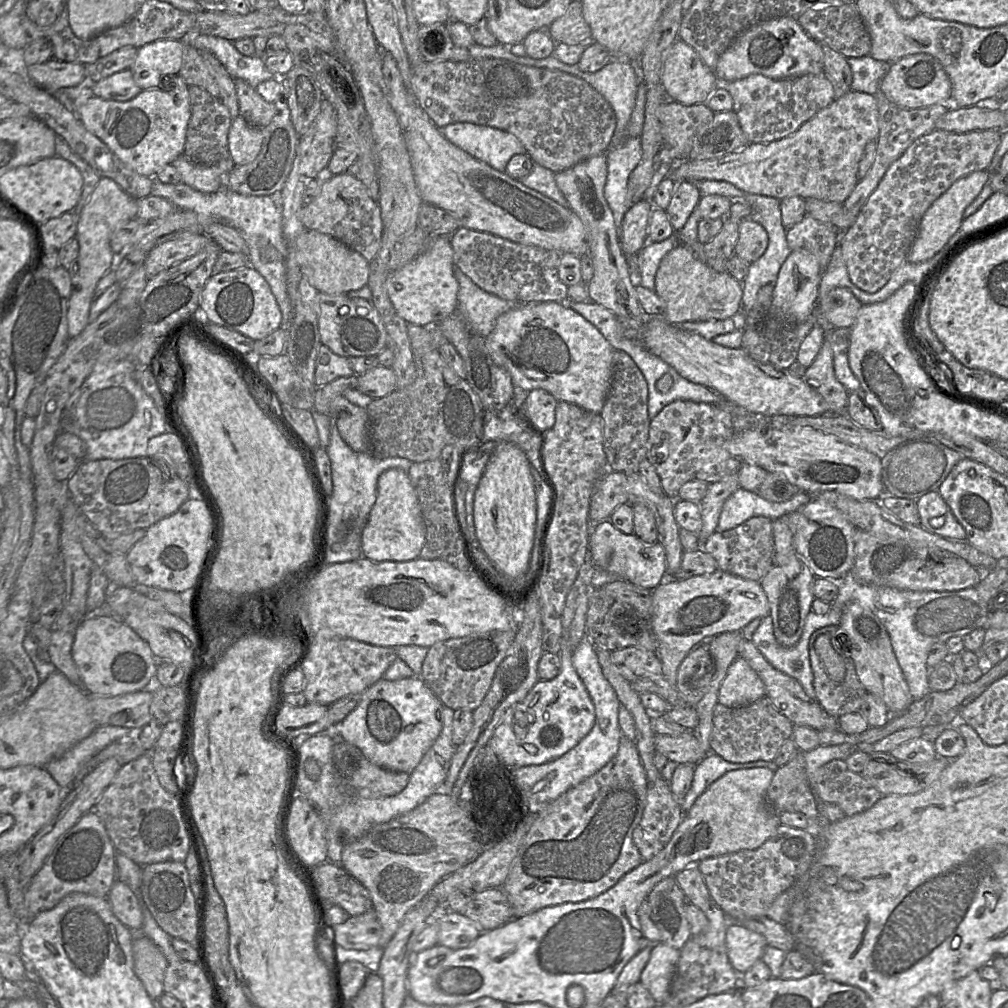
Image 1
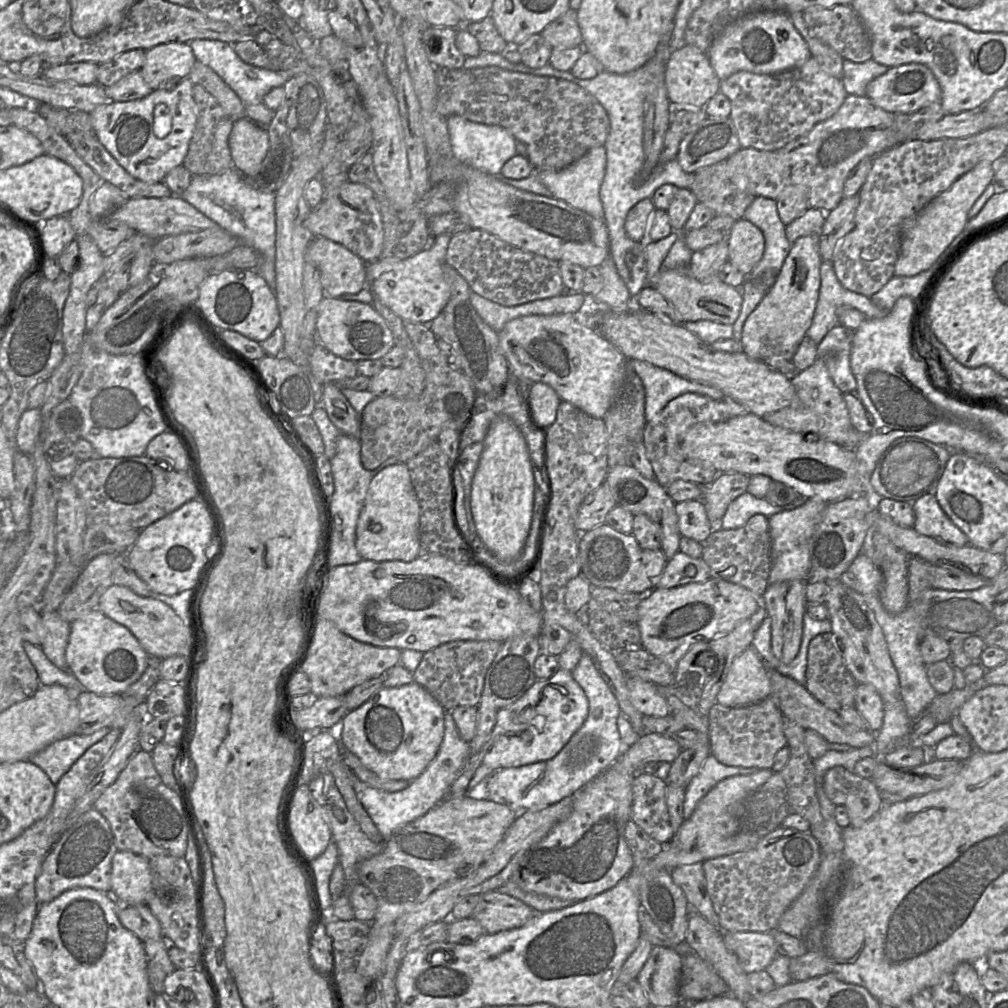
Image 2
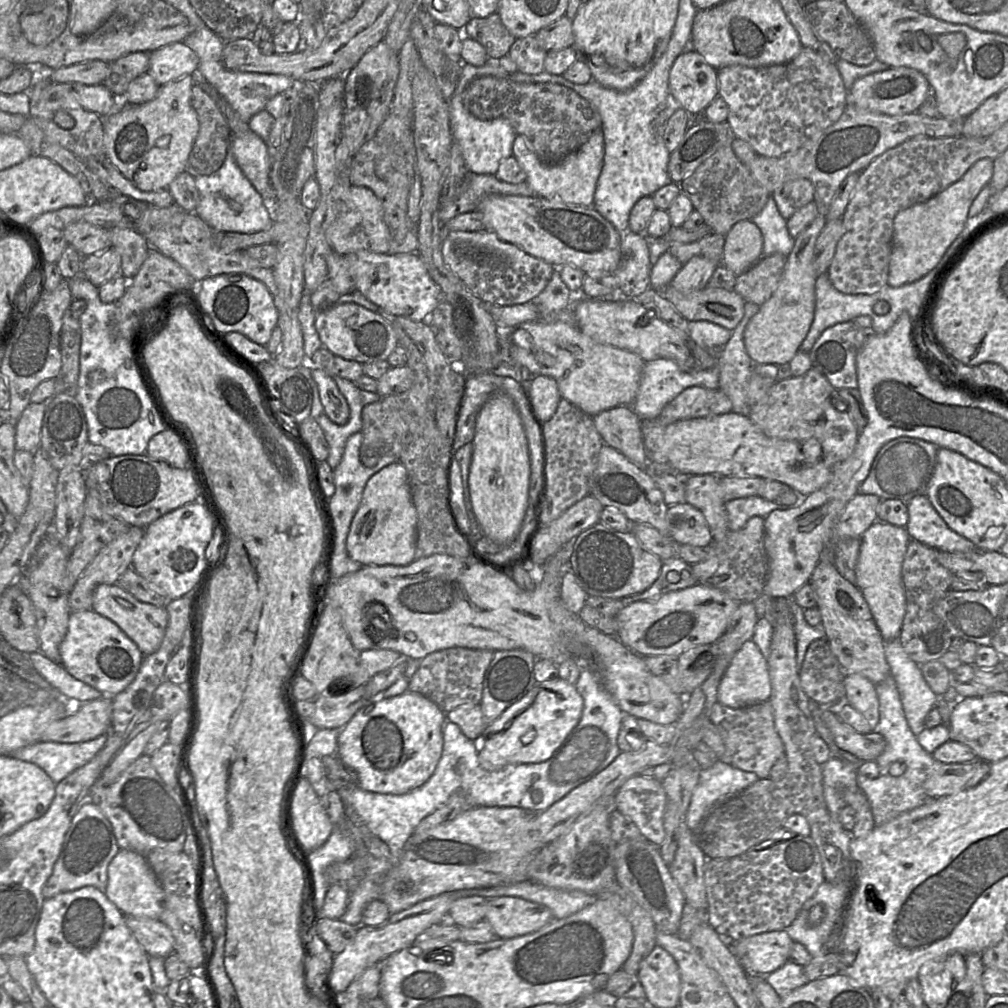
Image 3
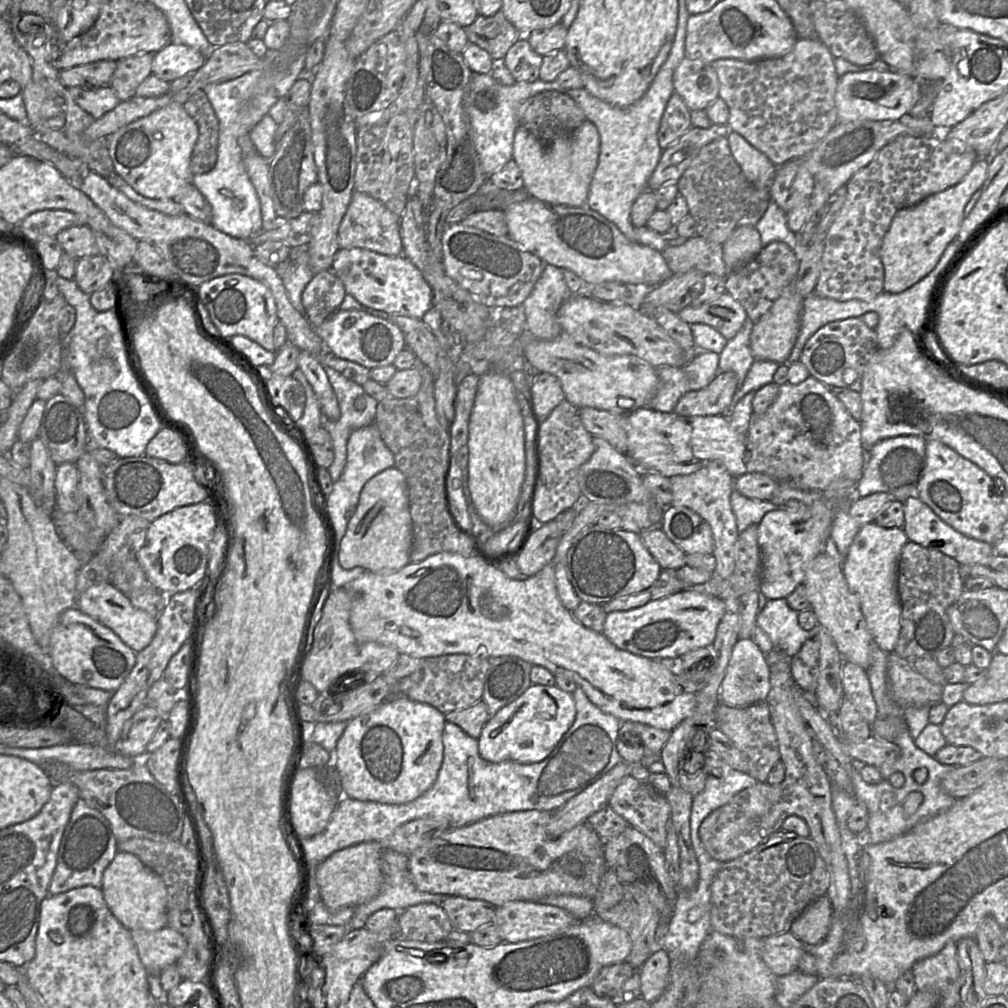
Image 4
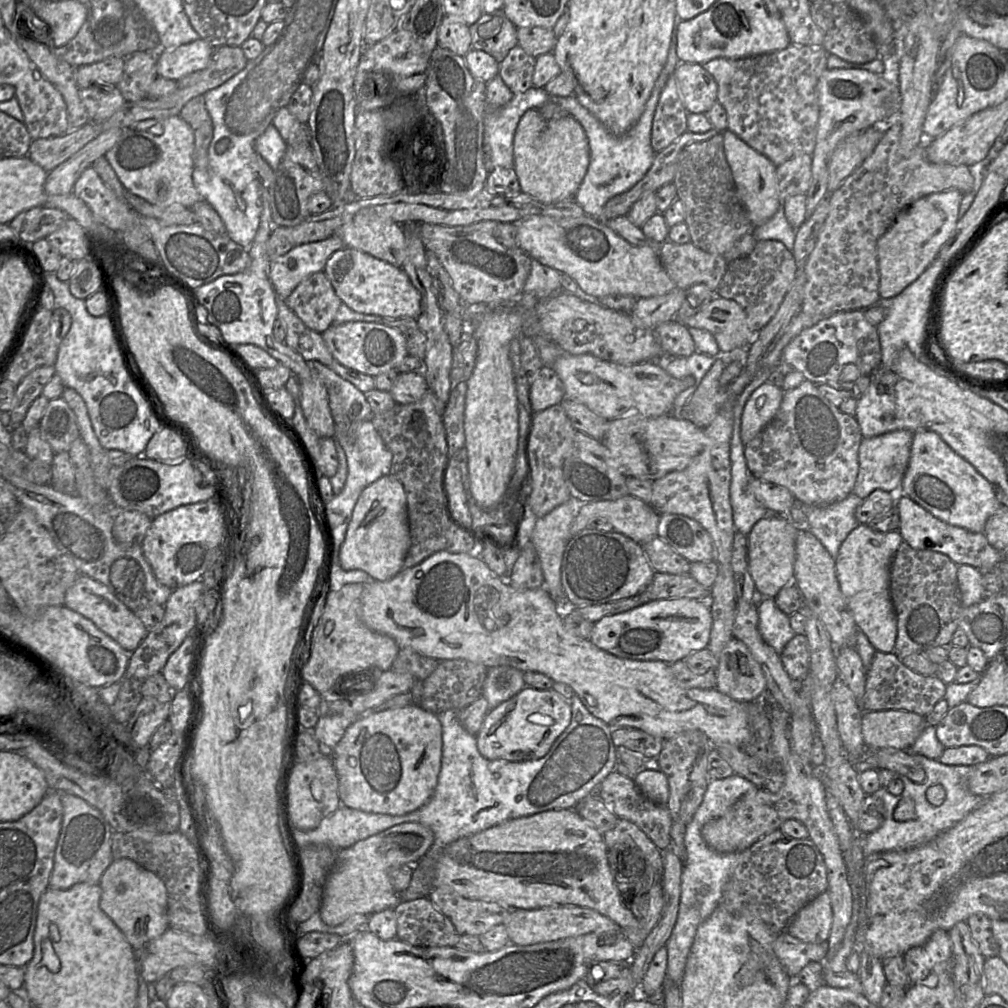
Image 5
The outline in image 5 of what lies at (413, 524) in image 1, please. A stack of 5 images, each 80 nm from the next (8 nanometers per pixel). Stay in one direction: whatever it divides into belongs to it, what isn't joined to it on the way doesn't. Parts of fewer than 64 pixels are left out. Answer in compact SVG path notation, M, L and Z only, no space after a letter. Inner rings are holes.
M393 475L383 476L367 486L357 500L340 549L340 565L345 571L361 570L373 580L385 582L403 570L410 546L411 535L404 487Z

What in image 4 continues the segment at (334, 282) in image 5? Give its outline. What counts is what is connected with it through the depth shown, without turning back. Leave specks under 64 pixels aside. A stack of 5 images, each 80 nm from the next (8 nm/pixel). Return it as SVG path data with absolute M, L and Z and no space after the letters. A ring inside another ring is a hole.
M363 248L339 249L331 271L340 279L347 294L360 304L390 315L422 319L432 307L433 291L423 272L403 254L387 256Z

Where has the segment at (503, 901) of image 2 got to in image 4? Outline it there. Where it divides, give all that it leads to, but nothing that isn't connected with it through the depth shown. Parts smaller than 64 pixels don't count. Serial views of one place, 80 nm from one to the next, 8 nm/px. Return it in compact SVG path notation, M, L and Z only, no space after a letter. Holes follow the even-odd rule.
M518 900L498 906L494 922L503 942L517 943L554 934L578 921L558 906Z

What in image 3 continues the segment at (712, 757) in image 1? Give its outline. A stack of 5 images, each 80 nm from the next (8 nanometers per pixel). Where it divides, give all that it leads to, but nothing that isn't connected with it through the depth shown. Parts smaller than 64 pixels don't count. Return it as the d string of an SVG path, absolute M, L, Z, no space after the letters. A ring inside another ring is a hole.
M718 760L712 767L701 769L686 813L688 827L697 835L705 818L714 808L754 784L759 778Z

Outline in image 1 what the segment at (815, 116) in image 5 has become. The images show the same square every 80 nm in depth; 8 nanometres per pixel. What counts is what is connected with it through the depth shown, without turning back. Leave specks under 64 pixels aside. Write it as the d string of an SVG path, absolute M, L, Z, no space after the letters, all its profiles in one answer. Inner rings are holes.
M824 73L786 79L755 74L724 84L733 99L732 110L750 144L766 144L790 136L836 99L832 82Z

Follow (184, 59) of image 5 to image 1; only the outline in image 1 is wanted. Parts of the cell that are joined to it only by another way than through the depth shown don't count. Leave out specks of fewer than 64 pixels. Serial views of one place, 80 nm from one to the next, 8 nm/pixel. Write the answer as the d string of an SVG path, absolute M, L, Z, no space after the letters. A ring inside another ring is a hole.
M162 39L138 48L130 70L142 90L160 86L164 78L176 76L182 67L185 41Z

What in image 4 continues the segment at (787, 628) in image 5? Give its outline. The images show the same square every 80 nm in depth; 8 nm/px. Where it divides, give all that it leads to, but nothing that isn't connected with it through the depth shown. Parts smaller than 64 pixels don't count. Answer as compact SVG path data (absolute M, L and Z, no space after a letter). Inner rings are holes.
M768 599L764 608L759 611L757 626L751 638L766 655L774 646L788 656L794 656L803 643L814 638L823 627L818 623L810 631L803 629L799 625L798 614L798 611L789 607L786 599Z

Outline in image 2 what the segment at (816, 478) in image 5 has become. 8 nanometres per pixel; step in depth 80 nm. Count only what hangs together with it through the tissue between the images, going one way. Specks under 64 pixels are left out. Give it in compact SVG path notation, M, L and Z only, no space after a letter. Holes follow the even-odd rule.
M817 359L813 365L791 379L791 382L795 388L791 404L765 414L763 419L772 425L802 434L813 433L823 440L855 450L861 434L852 425L844 393L834 383L824 362Z

